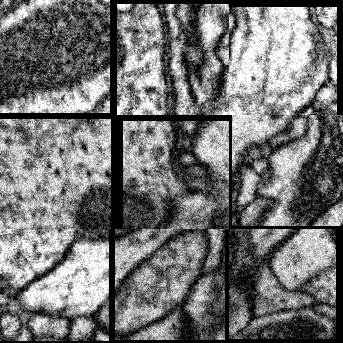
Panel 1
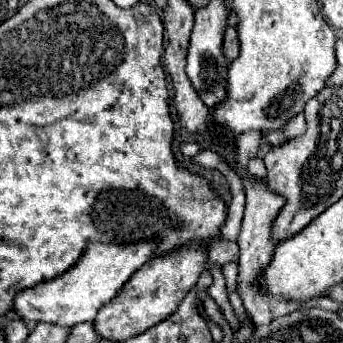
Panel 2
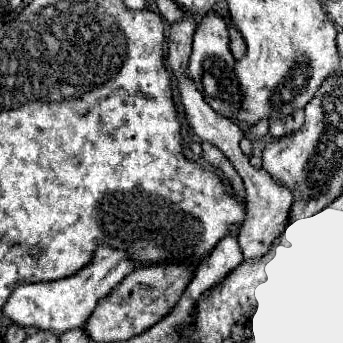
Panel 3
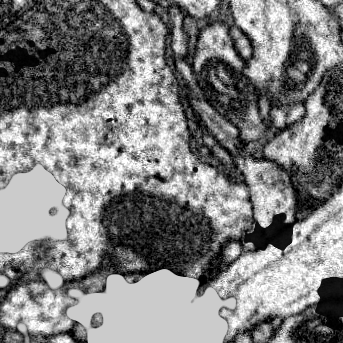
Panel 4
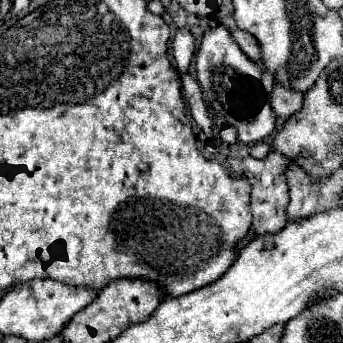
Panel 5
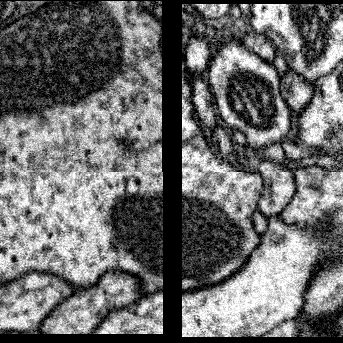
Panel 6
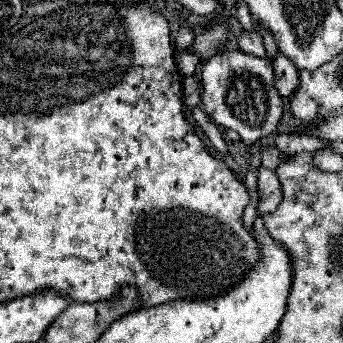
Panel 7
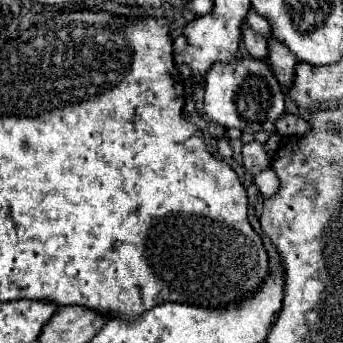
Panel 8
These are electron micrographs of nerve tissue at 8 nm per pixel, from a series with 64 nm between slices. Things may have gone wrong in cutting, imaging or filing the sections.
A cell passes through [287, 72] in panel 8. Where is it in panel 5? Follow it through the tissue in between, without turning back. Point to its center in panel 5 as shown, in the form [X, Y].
[285, 102]

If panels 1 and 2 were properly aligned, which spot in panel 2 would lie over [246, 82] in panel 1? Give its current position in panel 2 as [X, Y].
[253, 76]

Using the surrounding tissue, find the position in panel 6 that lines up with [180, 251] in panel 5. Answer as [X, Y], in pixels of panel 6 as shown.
[190, 244]

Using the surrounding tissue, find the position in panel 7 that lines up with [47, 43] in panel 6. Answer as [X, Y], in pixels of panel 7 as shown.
[57, 43]

